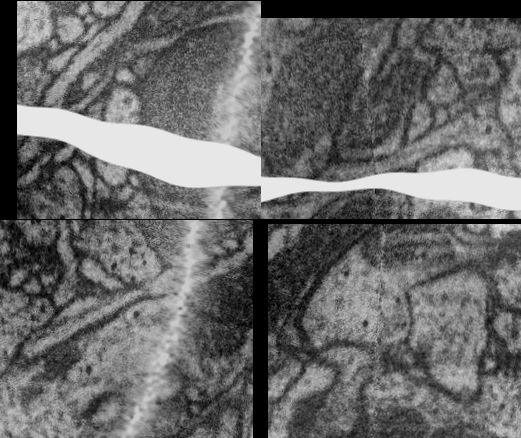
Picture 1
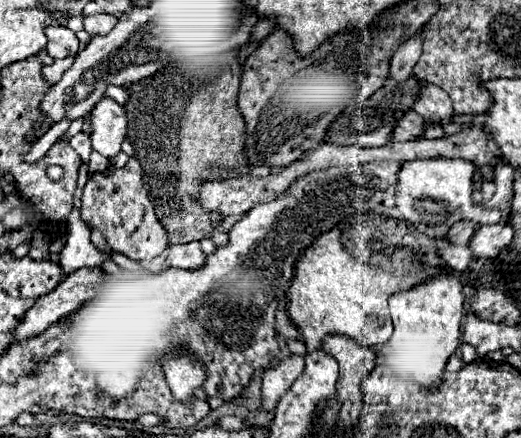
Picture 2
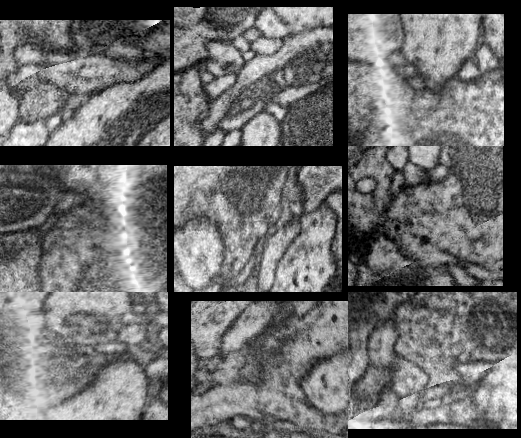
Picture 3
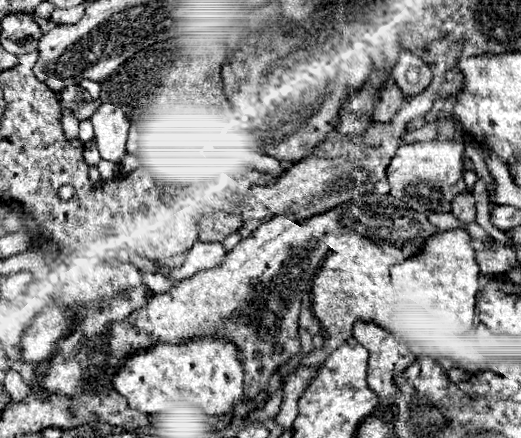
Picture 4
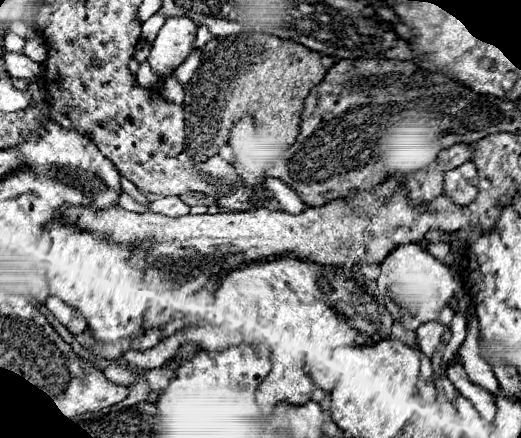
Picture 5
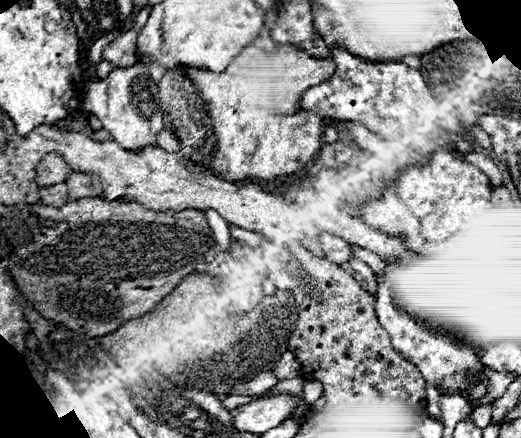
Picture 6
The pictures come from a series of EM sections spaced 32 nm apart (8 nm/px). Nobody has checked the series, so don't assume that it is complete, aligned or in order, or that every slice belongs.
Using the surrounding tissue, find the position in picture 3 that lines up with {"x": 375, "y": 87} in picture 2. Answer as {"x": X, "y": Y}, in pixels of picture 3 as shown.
{"x": 360, "y": 368}

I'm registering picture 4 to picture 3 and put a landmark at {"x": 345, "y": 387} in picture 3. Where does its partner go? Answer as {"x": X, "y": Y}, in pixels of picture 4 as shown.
{"x": 169, "y": 382}

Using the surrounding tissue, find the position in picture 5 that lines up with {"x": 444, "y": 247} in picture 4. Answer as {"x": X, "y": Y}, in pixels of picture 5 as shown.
{"x": 393, "y": 361}

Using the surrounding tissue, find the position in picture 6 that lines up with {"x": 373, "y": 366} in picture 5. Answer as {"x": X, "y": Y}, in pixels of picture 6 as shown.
{"x": 190, "y": 38}

